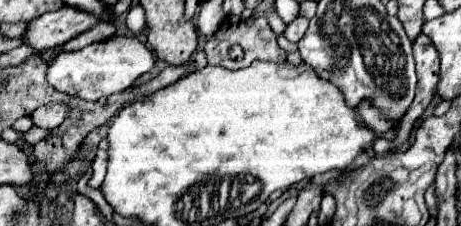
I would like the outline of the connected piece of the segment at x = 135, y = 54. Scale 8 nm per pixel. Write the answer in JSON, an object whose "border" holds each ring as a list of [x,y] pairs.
{"border":[[[114,37],[100,43],[92,43],[84,49],[66,53],[62,51],[48,67],[48,79],[50,85],[62,93],[70,96],[78,96],[87,101],[98,101],[102,97],[108,97],[112,93],[120,93],[132,83],[148,73],[154,67],[156,59],[152,51],[146,49],[144,43],[140,43],[136,37]]]}

